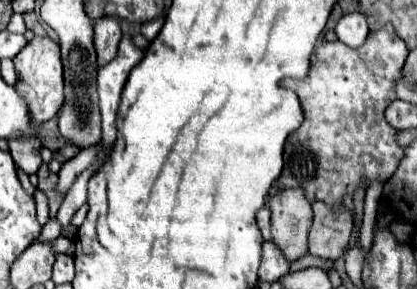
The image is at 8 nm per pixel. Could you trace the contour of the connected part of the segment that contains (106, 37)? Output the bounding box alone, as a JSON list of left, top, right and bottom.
[93,17,121,69]

